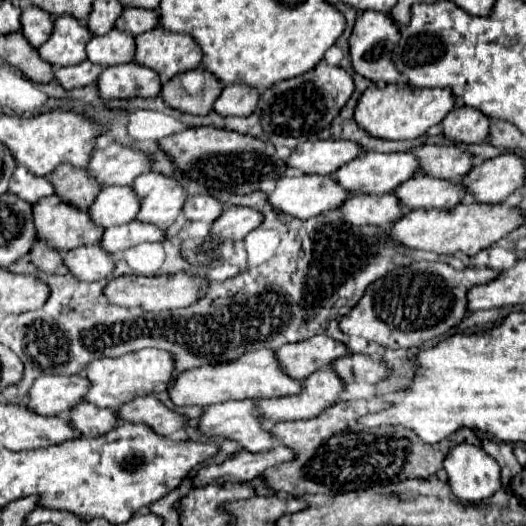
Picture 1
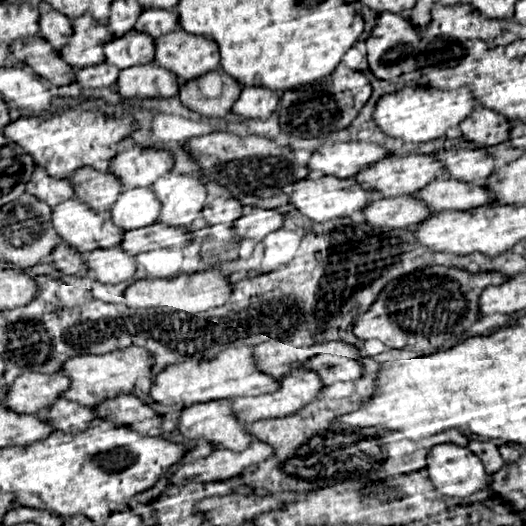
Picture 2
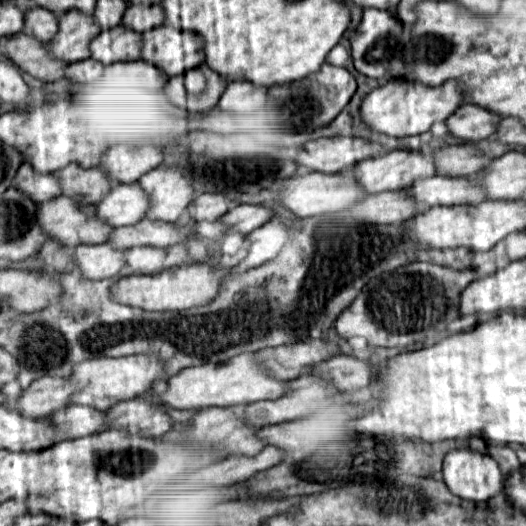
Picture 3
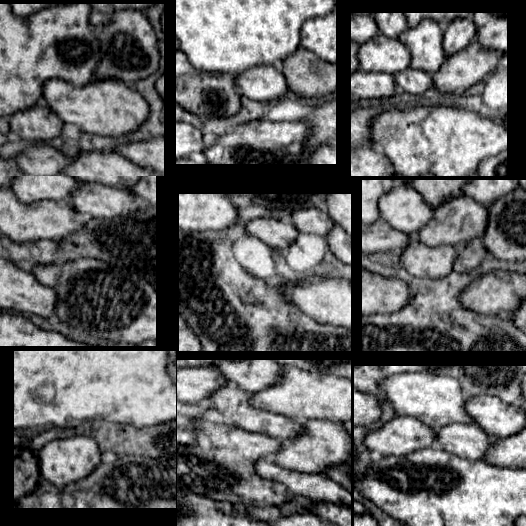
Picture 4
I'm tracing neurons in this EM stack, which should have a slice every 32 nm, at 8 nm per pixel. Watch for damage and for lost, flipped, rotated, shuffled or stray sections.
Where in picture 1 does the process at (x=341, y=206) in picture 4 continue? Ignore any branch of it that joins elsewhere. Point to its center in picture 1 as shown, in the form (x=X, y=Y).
(x=160, y=198)

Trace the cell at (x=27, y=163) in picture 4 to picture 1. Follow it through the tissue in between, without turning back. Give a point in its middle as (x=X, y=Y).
(x=448, y=163)

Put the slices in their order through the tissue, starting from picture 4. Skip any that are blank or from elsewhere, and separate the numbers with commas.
4, 3, 2, 1

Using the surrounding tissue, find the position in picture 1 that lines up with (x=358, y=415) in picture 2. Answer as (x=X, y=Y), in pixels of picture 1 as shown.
(x=374, y=418)

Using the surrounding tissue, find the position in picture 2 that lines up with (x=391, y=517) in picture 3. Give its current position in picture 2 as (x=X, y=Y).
(x=375, y=514)

